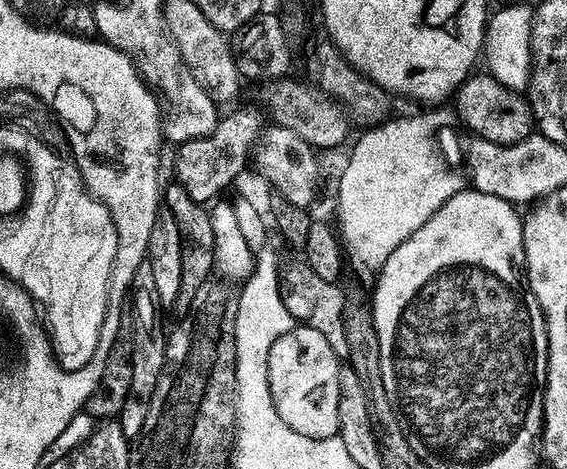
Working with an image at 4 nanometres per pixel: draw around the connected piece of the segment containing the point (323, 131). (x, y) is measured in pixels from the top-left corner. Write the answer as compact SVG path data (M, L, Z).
M281 77L279 79L269 79L261 82L260 87L260 103L259 106L266 112L273 124L277 127L285 127L294 133L298 133L298 137L302 137L302 141L306 141L313 149L321 149L320 147L336 147L348 135L349 116L346 114L343 106L339 102L333 101L331 98L324 97L320 100L310 88L304 83L299 83L293 77Z

